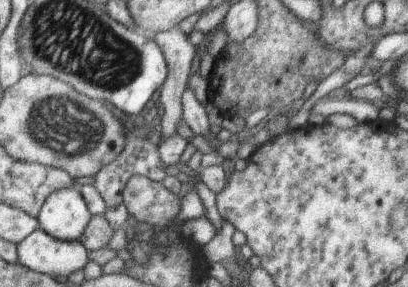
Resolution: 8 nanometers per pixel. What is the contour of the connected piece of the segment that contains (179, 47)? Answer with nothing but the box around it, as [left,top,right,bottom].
[153,25,195,141]

